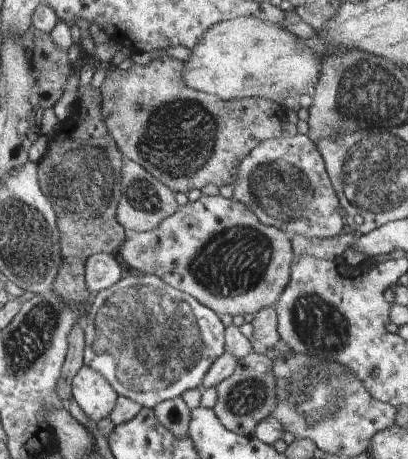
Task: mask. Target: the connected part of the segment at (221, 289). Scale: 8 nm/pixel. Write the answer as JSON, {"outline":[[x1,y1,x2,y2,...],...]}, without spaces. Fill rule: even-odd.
{"outline":[[204,194,197,201,187,202,185,205,179,205,178,212,162,221,162,224,153,231,136,233,133,237,126,239,124,246,119,250,121,257,128,267,133,271,139,272,144,275,156,275,167,282,169,285,176,286,178,290,191,294,204,303,207,307,215,310,221,317,230,314,233,316,243,316,244,314,253,314,260,312,266,307,275,307,279,298,284,294,289,282,291,281,292,265,295,260,295,254,292,251,292,244,286,232,274,225,267,225,261,221,261,218,252,210,247,204,240,202,234,198,226,199,224,196,206,196]]}

